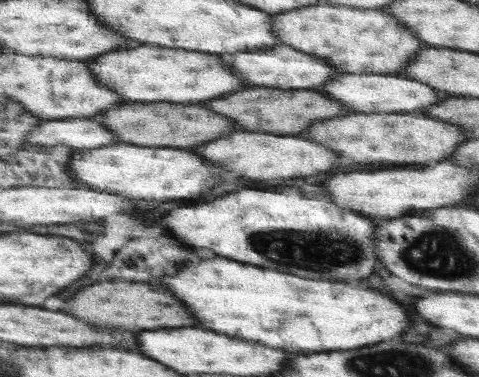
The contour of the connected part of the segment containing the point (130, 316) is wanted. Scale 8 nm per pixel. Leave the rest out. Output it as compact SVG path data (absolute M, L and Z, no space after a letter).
M112 281L112 283L100 283L92 285L84 291L80 291L74 299L70 299L64 305L65 312L76 317L82 317L89 322L98 323L100 327L122 327L132 331L144 331L144 329L162 329L162 327L194 327L198 325L198 317L194 311L184 303L172 290L162 285L150 285L150 283L136 283L136 281Z

